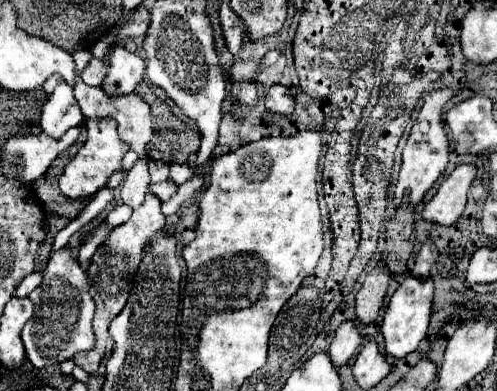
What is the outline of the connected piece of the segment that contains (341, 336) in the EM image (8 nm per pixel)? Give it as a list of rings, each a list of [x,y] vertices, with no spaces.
[[[345,321],[339,325],[339,329],[335,331],[333,343],[329,347],[329,357],[333,361],[335,367],[343,367],[349,363],[349,359],[355,355],[357,347],[361,345],[361,333],[359,327],[353,321]]]

